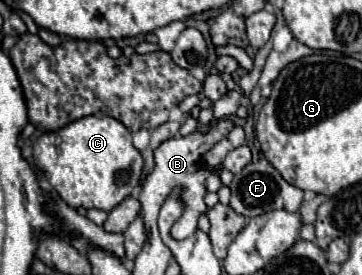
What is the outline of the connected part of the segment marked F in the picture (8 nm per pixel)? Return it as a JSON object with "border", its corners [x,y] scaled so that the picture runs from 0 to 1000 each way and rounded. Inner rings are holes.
{"border":[[[715,578],[715,585],[699,585],[688,593],[682,607],[671,607],[666,629],[655,629],[644,644],[644,665],[633,673],[638,687],[638,753],[677,782],[682,796],[693,789],[710,789],[710,782],[727,782],[738,767],[760,767],[760,760],[793,760],[793,767],[820,767],[831,731],[837,731],[837,695],[804,665],[793,665],[771,622],[738,585],[738,578]]]}

